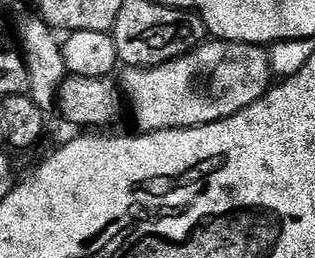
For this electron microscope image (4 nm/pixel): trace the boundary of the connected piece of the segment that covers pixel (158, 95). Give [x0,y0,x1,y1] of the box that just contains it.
[120,40,272,132]

